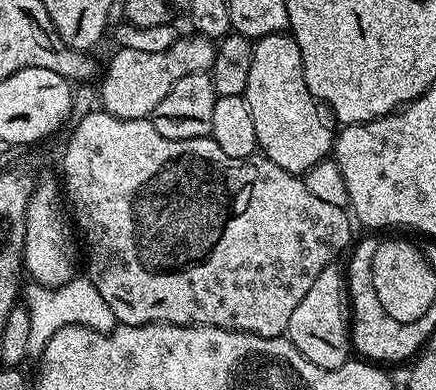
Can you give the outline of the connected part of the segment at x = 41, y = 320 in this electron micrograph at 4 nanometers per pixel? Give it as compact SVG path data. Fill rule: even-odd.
M75 276L66 286L39 286L29 284L23 290L23 305L30 316L30 351L40 352L64 326L90 326L92 330L110 331L118 325L117 318L107 308L107 300L99 296L97 286L88 277Z

